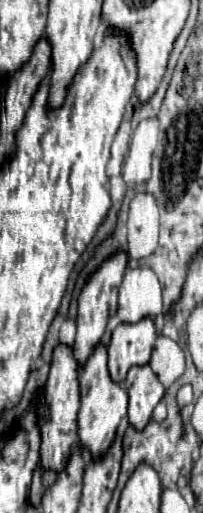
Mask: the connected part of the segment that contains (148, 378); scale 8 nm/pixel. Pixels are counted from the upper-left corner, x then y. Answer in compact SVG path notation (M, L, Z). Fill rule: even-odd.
M136 365L128 371L124 379L124 387L128 391L128 419L130 425L138 431L144 429L152 417L154 407L164 395L164 385L160 383L158 375L150 369L150 365Z

